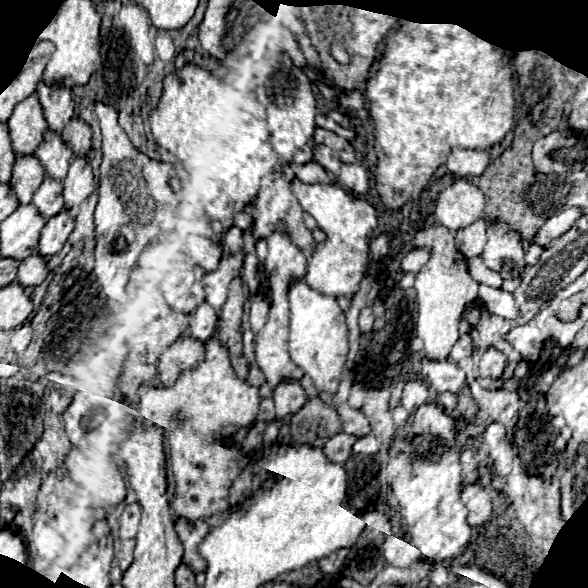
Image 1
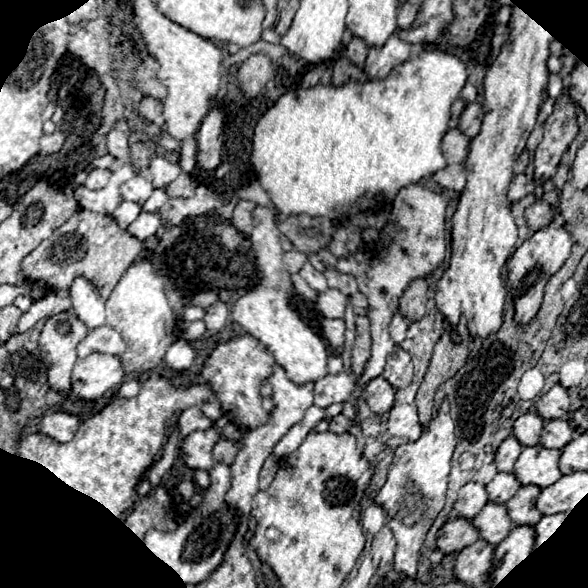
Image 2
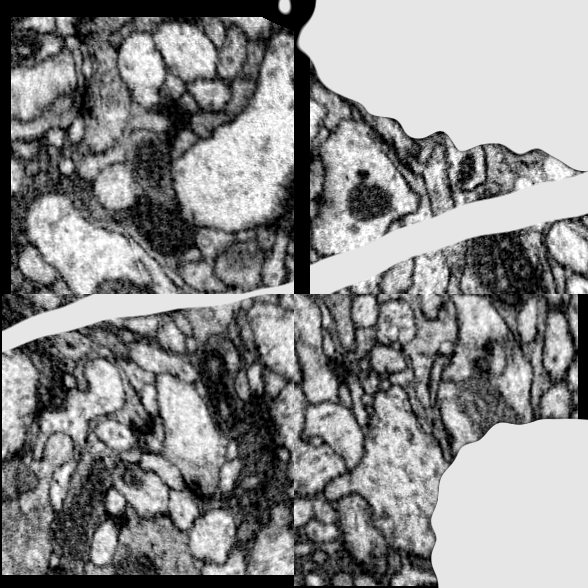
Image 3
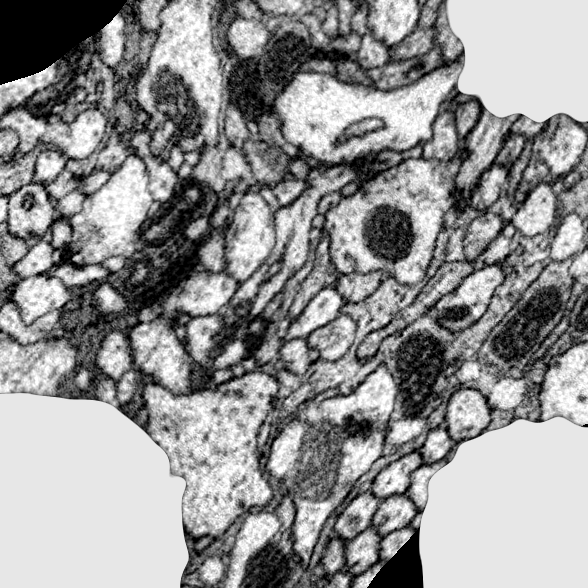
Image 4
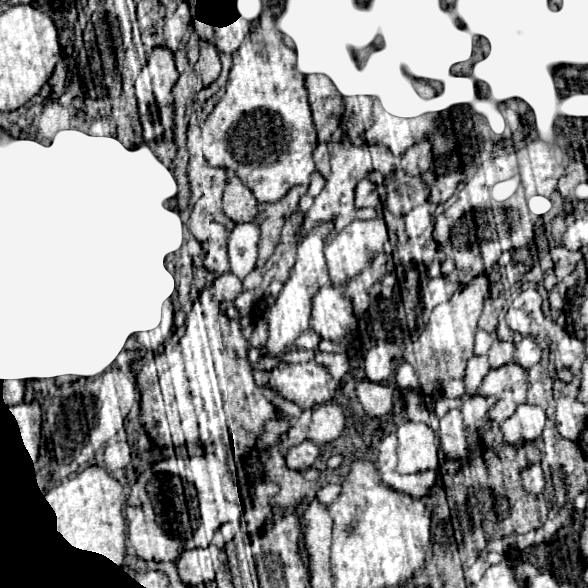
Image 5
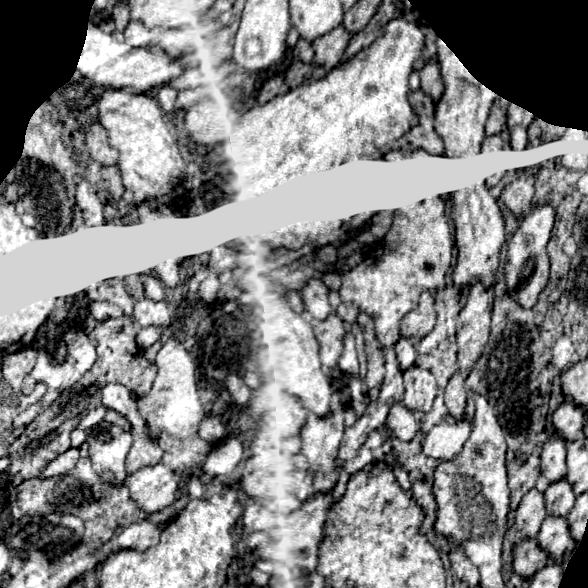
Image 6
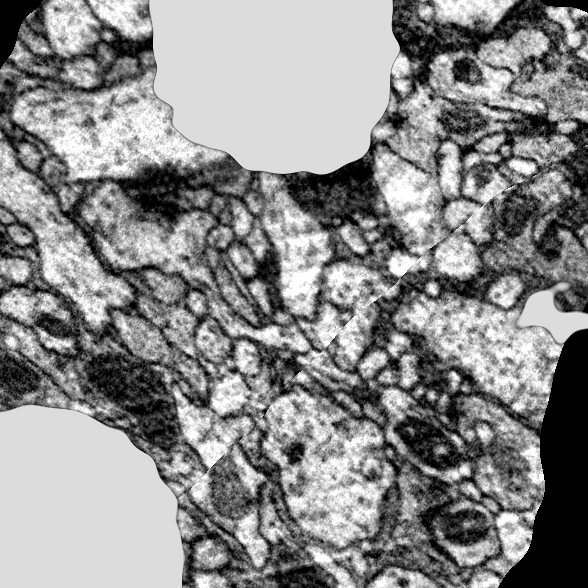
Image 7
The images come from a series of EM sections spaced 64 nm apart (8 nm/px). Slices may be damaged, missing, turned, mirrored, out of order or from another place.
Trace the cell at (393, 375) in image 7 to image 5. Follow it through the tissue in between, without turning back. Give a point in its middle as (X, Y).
(299, 427)

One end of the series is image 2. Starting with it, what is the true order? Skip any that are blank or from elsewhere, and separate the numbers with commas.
2, 7, 6, 1, 3, 4, 5

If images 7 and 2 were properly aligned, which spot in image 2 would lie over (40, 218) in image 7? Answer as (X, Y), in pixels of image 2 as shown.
(489, 180)

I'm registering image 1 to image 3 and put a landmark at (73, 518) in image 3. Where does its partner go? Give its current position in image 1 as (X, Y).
(582, 250)

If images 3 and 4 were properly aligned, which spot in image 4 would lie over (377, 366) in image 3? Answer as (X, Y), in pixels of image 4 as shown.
(287, 355)

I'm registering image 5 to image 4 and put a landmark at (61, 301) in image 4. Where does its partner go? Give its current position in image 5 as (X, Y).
(401, 431)

